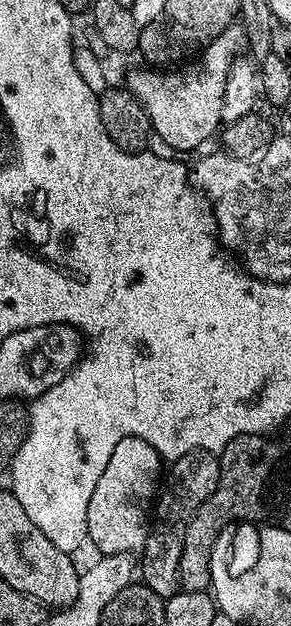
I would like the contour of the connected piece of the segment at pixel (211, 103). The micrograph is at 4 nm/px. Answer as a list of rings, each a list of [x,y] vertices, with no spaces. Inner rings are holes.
[[[235,24],[220,32],[220,36],[216,36],[196,60],[181,68],[162,68],[157,72],[142,68],[146,70],[134,70],[127,76],[125,89],[134,94],[148,112],[151,131],[172,148],[191,152],[219,133],[223,125],[224,84],[242,46],[240,26]]]

